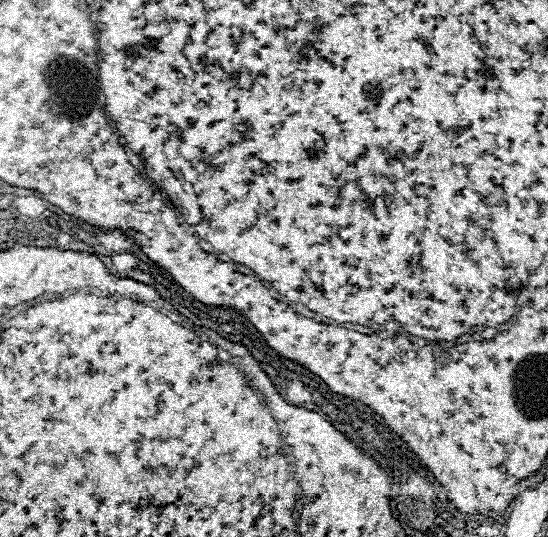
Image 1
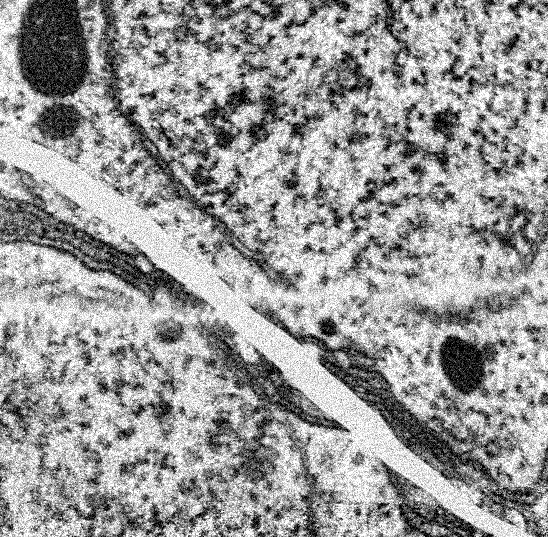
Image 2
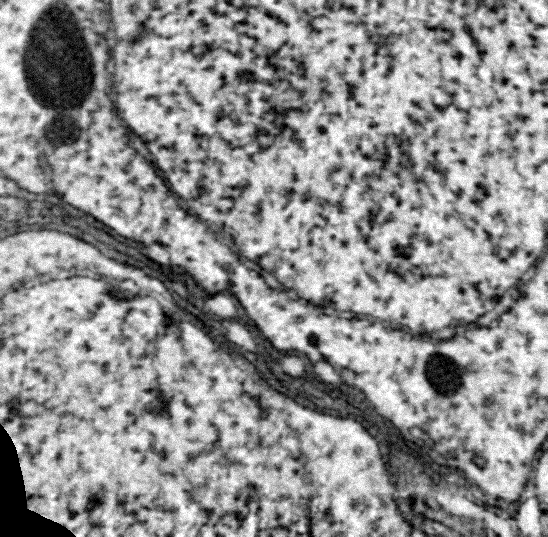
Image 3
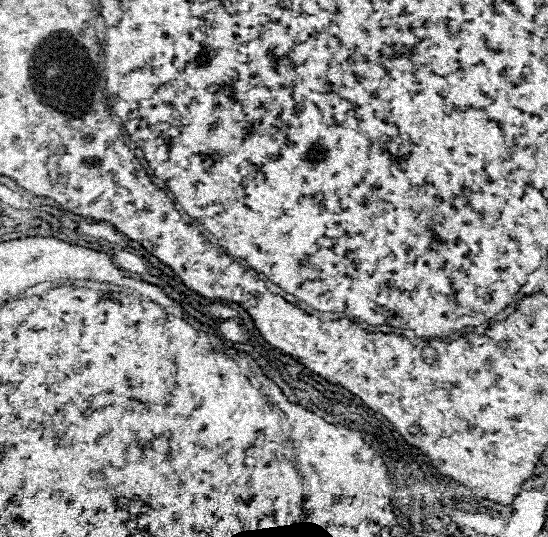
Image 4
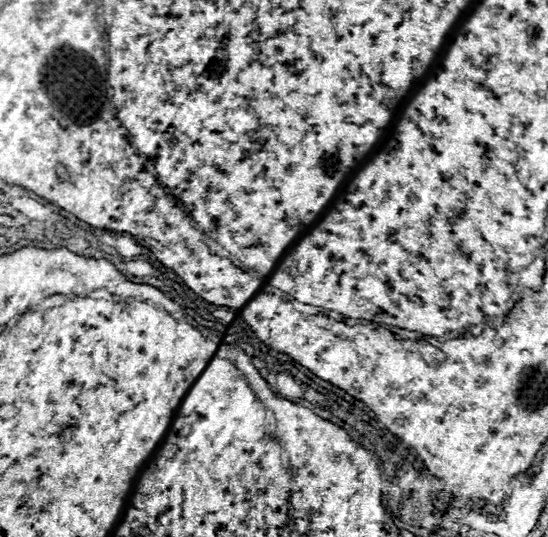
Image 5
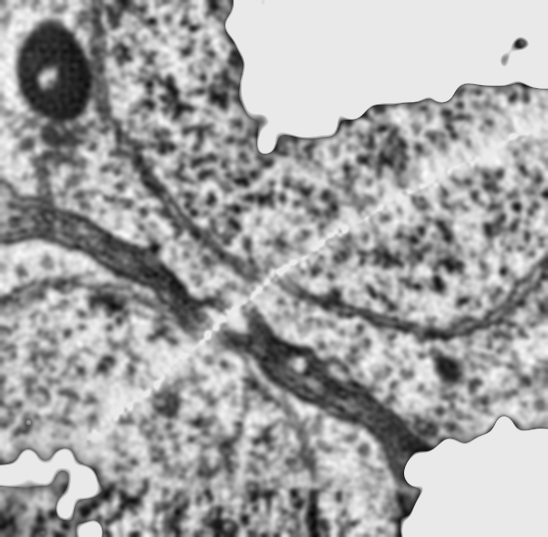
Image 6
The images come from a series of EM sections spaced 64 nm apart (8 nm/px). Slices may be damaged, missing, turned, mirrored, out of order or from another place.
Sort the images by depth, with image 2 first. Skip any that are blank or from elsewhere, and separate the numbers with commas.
2, 3, 6, 4, 5, 1

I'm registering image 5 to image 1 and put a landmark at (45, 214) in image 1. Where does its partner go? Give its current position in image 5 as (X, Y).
(55, 220)

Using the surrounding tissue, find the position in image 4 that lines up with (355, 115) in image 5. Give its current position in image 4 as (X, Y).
(339, 105)

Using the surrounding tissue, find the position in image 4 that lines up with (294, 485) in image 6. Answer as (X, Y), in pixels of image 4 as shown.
(287, 489)

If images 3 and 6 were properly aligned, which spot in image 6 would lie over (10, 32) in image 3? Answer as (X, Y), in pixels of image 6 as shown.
(3, 36)

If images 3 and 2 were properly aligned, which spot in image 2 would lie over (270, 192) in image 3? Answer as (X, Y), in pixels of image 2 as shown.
(266, 185)

